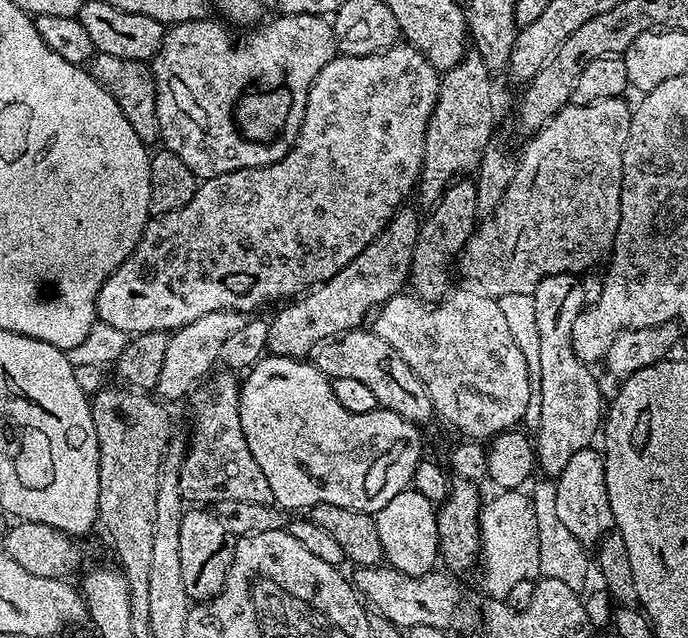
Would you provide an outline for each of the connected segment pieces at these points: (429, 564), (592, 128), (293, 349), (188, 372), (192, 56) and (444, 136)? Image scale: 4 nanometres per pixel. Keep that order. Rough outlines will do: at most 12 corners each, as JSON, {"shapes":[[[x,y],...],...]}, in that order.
{"shapes":[[[411,486],[375,513],[387,567],[425,576],[440,539],[430,501]],[[624,98],[531,137],[460,251],[485,293],[609,259]],[[401,207],[334,278],[268,320],[304,358],[409,283],[421,217]],[[215,311],[168,338],[154,389],[178,400],[249,317]],[[283,14],[242,46],[213,18],[150,61],[159,143],[201,181],[276,157],[276,106],[242,86],[338,54],[325,17]],[[469,51],[440,76],[418,196],[475,173],[492,140],[492,80]]]}

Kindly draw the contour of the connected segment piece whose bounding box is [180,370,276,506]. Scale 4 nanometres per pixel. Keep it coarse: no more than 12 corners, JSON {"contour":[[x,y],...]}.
{"contour":[[220,373],[193,402],[180,464],[185,501],[275,505]]}

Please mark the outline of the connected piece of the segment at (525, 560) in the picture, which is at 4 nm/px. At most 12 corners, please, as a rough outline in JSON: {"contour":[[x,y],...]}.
{"contour":[[504,490],[480,509],[478,568],[492,598],[536,580],[531,499]]}

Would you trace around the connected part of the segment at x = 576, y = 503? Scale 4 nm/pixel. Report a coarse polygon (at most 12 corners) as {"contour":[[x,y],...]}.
{"contour":[[583,448],[555,477],[559,521],[595,546],[614,521],[603,455]]}

